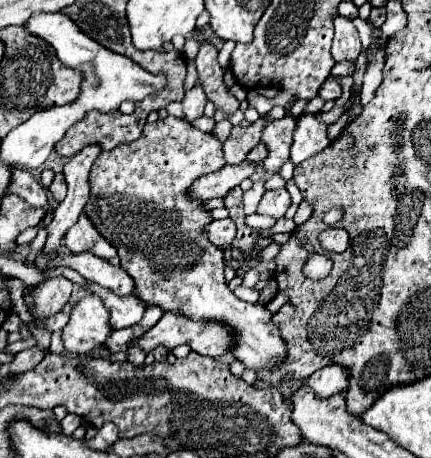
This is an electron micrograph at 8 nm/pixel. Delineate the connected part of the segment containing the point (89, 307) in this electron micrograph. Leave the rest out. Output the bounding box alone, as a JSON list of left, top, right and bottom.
[62,295,110,353]

